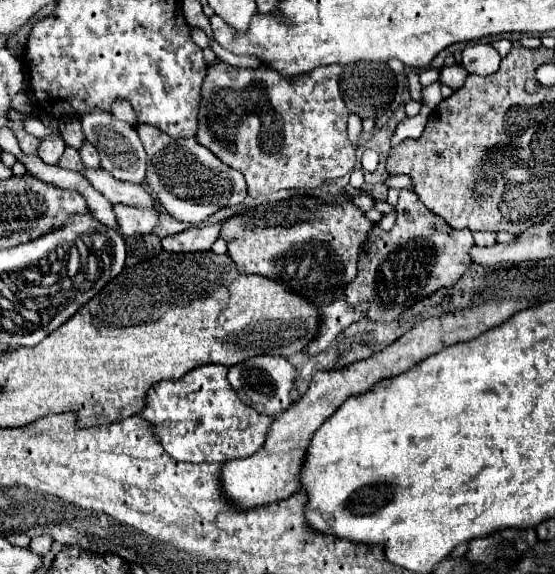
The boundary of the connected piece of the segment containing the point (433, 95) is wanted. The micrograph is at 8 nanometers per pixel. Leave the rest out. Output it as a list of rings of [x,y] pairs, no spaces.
[[[438,81],[438,85],[430,85],[430,87],[422,89],[422,99],[424,99],[424,105],[426,105],[426,107],[436,109],[438,103],[442,101],[442,95],[440,95],[440,81]]]

